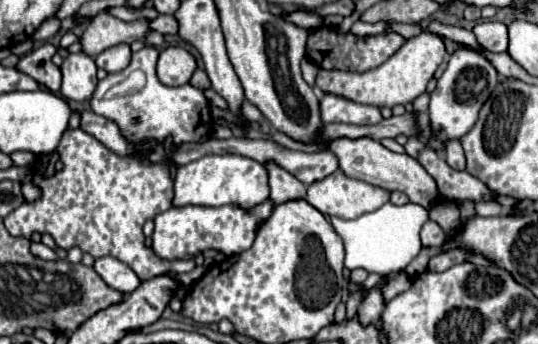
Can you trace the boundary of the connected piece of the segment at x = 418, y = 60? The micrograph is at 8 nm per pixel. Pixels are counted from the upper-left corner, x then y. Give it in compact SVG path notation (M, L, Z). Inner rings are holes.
M421 32L419 36L407 40L387 62L381 66L355 74L355 72L341 72L341 70L319 70L315 86L323 94L335 94L359 104L371 104L377 108L383 106L397 106L397 104L409 104L417 96L421 96L427 88L427 82L433 78L437 66L443 62L447 50L443 40L437 34Z

